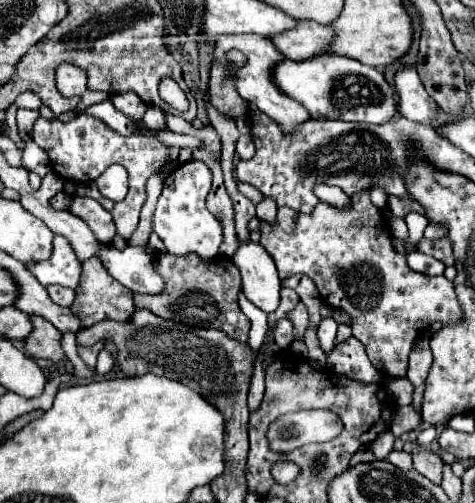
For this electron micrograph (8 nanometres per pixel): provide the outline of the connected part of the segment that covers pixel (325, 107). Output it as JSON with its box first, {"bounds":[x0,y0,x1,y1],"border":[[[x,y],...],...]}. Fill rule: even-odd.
{"bounds":[275,54,399,124],"border":[[[337,54],[315,56],[303,62],[283,60],[275,70],[275,82],[287,96],[309,108],[315,118],[383,124],[399,112],[393,86],[385,80],[381,70]]]}

